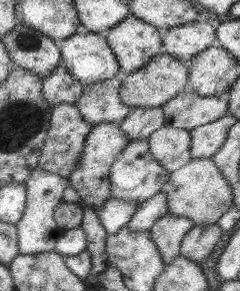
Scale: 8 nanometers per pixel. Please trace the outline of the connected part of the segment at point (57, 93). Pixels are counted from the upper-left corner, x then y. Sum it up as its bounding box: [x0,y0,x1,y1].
[41,62,83,107]

